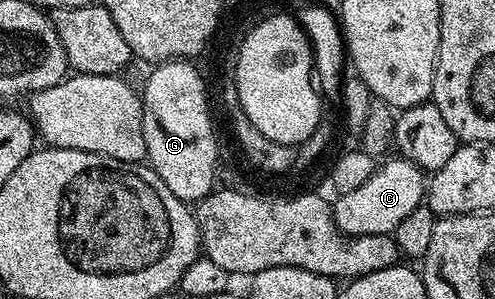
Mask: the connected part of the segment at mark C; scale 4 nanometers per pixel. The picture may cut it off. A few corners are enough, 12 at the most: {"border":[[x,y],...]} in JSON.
{"border":[[387,158],[334,201],[345,236],[394,233],[425,200],[425,173]]}

